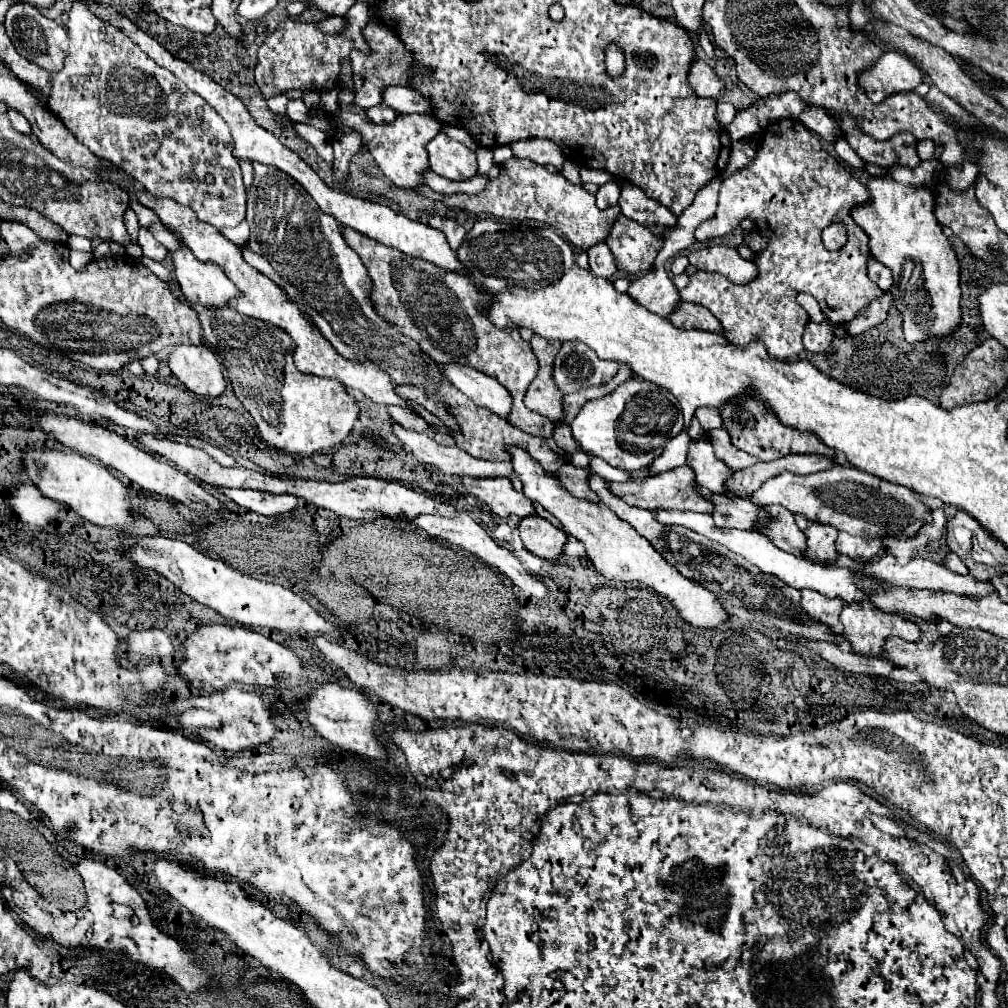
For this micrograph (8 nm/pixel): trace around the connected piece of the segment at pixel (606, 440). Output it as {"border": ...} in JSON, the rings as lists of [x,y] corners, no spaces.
{"border":[[[631,377],[609,395],[585,403],[571,423],[571,433],[583,451],[603,457],[609,465],[625,471],[651,465],[663,453],[665,443],[681,431],[679,401],[663,387],[639,377]]]}

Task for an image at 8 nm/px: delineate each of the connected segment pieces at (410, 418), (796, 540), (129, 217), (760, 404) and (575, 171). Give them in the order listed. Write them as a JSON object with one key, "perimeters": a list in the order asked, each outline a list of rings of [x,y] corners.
{"perimeters":[[[[391,405],[391,407],[387,407],[387,409],[389,409],[391,419],[397,421],[397,423],[401,423],[403,427],[409,427],[409,429],[413,429],[413,431],[417,431],[417,433],[425,433],[425,431],[431,429],[429,423],[423,421],[423,419],[421,419],[415,411],[411,411],[409,407],[405,409],[405,407],[395,407],[395,405]]],[[[765,505],[765,515],[769,517],[767,523],[761,523],[755,531],[769,537],[773,545],[777,543],[779,549],[805,559],[807,539],[805,539],[805,533],[795,525],[793,513],[785,511],[779,505]]],[[[127,207],[127,211],[125,211],[125,225],[127,225],[127,231],[129,231],[129,235],[133,237],[133,243],[135,243],[135,239],[137,239],[137,231],[139,231],[139,221],[137,221],[137,215],[133,213],[133,209],[131,207]]],[[[741,395],[733,401],[727,401],[721,409],[721,421],[723,421],[723,429],[731,437],[731,443],[737,445],[741,451],[747,451],[749,455],[755,455],[761,461],[773,461],[789,453],[817,453],[817,455],[835,457],[835,451],[827,447],[811,431],[797,431],[793,427],[783,425],[779,417],[767,407],[767,403],[757,399],[755,395]]],[[[565,161],[561,173],[565,175],[565,178],[573,184],[581,184],[581,179],[579,175],[580,167],[579,165],[573,163],[572,161]]]]}

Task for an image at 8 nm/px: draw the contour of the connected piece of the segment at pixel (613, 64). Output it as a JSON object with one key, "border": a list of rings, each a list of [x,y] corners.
{"border":[[[609,43],[609,47],[605,49],[605,69],[607,69],[607,75],[611,79],[617,79],[617,77],[623,75],[623,71],[625,71],[625,55],[623,55],[621,45]]]}

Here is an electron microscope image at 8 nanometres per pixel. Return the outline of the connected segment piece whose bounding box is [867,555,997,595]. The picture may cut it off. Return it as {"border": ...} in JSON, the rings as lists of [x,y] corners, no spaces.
{"border":[[[883,555],[879,561],[869,561],[867,563],[867,573],[873,575],[879,581],[887,581],[891,585],[899,587],[921,587],[921,589],[933,589],[933,591],[947,591],[947,593],[957,593],[957,595],[991,595],[997,593],[991,581],[979,581],[975,577],[959,575],[947,569],[945,565],[927,561],[927,559],[911,559],[909,563],[899,563],[893,555]]]}

